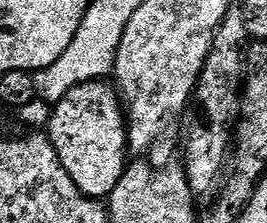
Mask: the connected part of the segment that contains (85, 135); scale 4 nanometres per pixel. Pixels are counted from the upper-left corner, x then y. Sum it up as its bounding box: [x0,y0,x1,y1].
[45,80,128,200]

